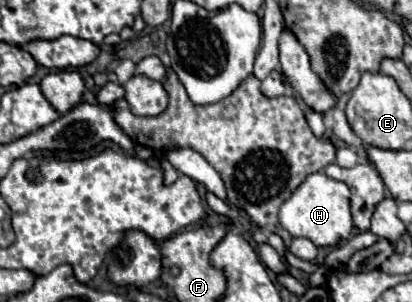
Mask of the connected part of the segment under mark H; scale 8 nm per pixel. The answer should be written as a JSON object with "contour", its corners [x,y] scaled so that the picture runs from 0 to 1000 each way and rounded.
{"contour":[[[782,570],[752,576],[680,689],[680,742],[709,775],[757,795],[767,815],[816,815],[854,768],[850,629],[835,603],[806,596]]]}

